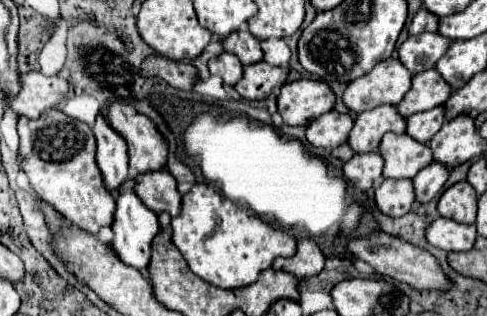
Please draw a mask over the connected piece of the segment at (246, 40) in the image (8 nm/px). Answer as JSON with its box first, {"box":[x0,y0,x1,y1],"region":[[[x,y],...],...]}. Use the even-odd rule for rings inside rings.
{"box":[220,28,262,64],"region":[[[240,28],[234,34],[222,36],[220,44],[222,44],[224,52],[236,54],[242,64],[254,64],[254,62],[262,60],[260,42],[248,32],[248,28]]]}

